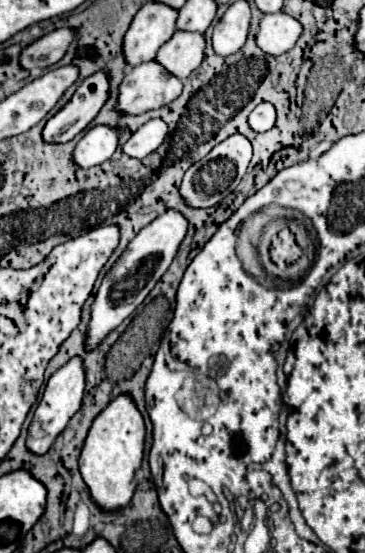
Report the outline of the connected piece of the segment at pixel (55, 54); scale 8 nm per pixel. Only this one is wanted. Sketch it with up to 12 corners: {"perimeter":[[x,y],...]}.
{"perimeter":[[58,28],[22,50],[24,68],[50,68],[78,38]]}

